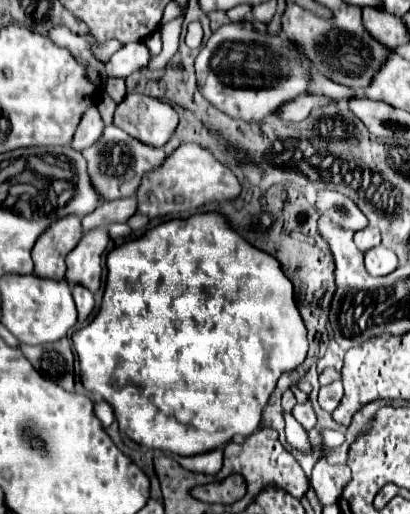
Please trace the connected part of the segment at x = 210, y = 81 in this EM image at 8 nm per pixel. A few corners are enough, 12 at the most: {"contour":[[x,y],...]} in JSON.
{"contour":[[250,19],[196,57],[202,97],[262,123],[308,95],[312,65]]}

